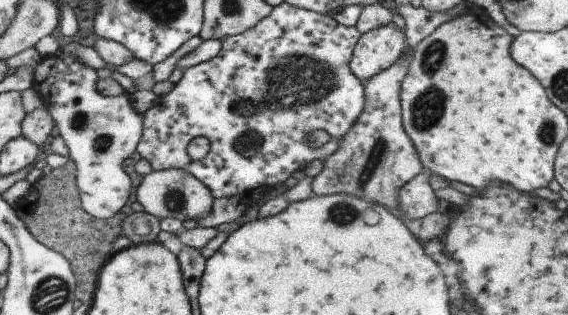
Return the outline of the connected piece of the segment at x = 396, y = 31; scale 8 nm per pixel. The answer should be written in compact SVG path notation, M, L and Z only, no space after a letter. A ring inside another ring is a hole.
M392 21L377 27L362 34L350 63L351 69L360 80L370 80L397 63L403 57L404 46L405 33Z

